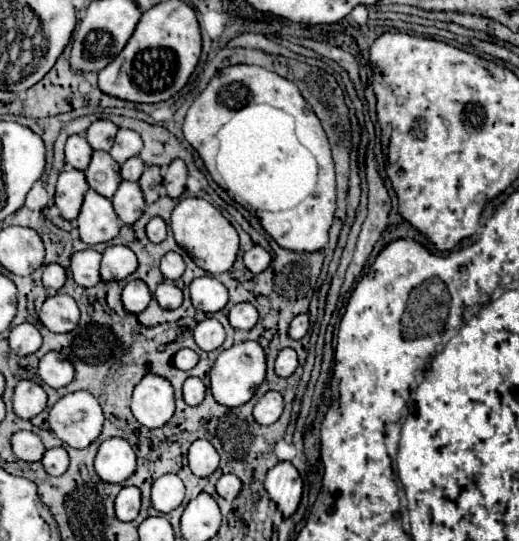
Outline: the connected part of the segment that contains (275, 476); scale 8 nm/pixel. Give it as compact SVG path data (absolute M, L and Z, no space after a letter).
M282 461L274 465L266 473L264 489L286 519L298 509L298 503L302 499L302 479L292 463Z

